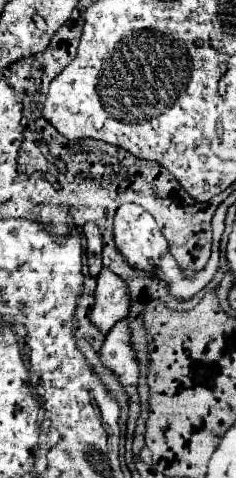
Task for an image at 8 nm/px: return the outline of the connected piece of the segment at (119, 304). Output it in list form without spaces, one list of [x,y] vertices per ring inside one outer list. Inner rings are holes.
[[[103,268],[97,276],[95,306],[91,310],[91,322],[105,334],[117,320],[125,318],[131,308],[131,296],[125,280],[113,274],[109,268]]]

